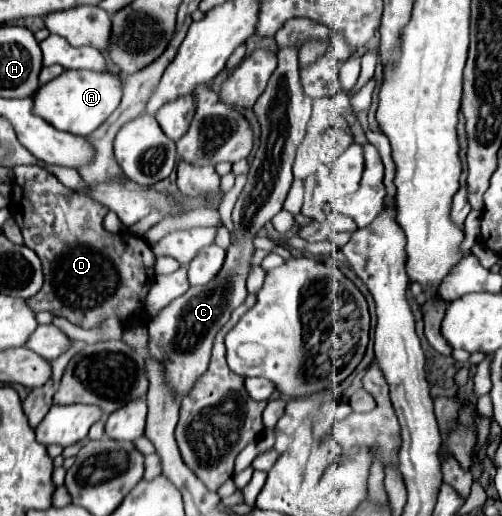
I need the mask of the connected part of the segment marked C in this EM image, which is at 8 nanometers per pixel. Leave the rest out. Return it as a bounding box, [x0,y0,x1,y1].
[147,47,303,397]

